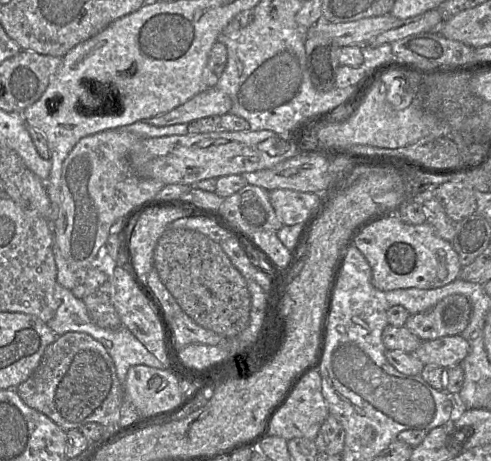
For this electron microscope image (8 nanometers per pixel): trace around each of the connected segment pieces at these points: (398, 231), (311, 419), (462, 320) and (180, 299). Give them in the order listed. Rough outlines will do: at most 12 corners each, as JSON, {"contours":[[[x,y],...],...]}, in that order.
{"contours":[[[397,215],[354,245],[382,291],[440,288],[462,268],[428,223]],[[319,370],[273,416],[268,435],[315,441],[329,414]],[[459,294],[410,314],[422,341],[460,334],[471,315]],[[167,228],[153,267],[182,310],[227,338],[247,282],[220,243]]]}

